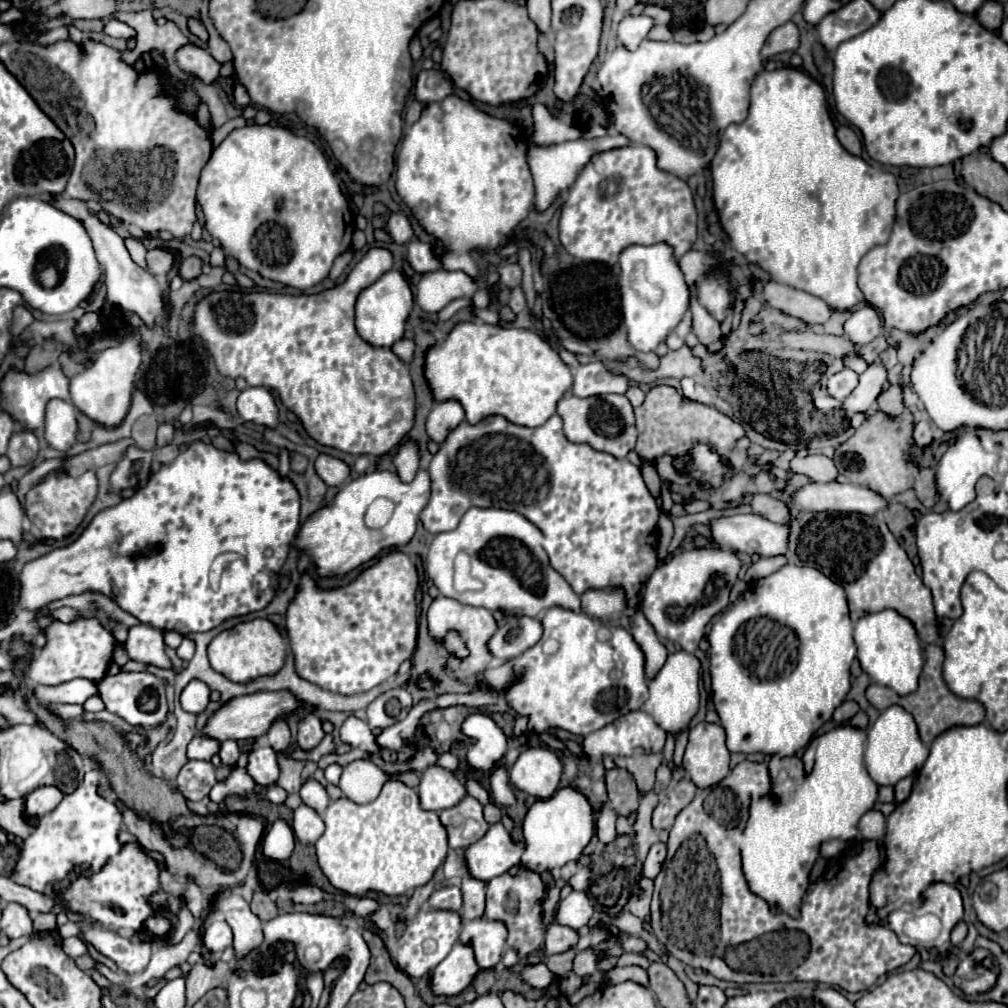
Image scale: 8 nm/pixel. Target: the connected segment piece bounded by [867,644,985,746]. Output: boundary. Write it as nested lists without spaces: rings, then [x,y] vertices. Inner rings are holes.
[[[929,644],[925,646],[925,666],[921,670],[921,676],[919,676],[919,688],[907,696],[899,696],[897,692],[893,692],[891,688],[887,686],[881,686],[881,684],[869,684],[867,688],[867,700],[877,708],[877,710],[885,710],[893,704],[905,708],[907,712],[913,714],[913,718],[917,720],[917,728],[919,728],[919,736],[921,740],[929,746],[931,740],[945,732],[947,728],[951,726],[975,726],[979,722],[983,722],[985,718],[985,708],[977,702],[977,700],[963,700],[963,698],[957,698],[949,688],[947,684],[943,682],[941,678],[941,664],[943,664],[943,648],[935,646],[935,644]]]

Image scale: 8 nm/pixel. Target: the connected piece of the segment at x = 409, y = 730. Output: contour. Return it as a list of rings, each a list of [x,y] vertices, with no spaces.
[[[401,720],[389,728],[385,728],[381,734],[375,736],[375,744],[383,750],[399,752],[415,734],[419,720]]]

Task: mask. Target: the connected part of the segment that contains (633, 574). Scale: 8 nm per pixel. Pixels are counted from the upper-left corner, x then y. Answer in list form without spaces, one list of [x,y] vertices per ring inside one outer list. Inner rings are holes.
[[[553,414],[543,426],[539,428],[527,428],[527,426],[517,426],[509,420],[505,420],[503,416],[487,416],[485,420],[481,420],[477,426],[471,426],[467,422],[463,422],[459,428],[455,428],[447,440],[439,446],[439,452],[433,456],[431,464],[429,464],[429,474],[431,474],[431,498],[427,502],[427,506],[421,512],[421,522],[425,526],[427,532],[437,534],[437,532],[449,532],[453,530],[461,516],[477,506],[477,508],[505,508],[505,510],[513,510],[513,512],[521,512],[529,522],[533,522],[545,536],[545,552],[549,556],[551,566],[569,582],[569,586],[581,594],[587,592],[589,588],[621,588],[625,592],[625,600],[631,600],[633,596],[637,596],[639,592],[643,592],[649,576],[653,574],[653,570],[659,564],[659,556],[657,556],[657,520],[661,516],[661,508],[657,504],[657,500],[653,498],[653,494],[649,492],[649,488],[645,486],[639,466],[635,466],[633,462],[625,460],[617,460],[615,456],[609,456],[607,452],[597,452],[595,448],[589,448],[589,444],[575,444],[571,440],[567,440],[567,436],[563,434],[561,428],[561,418],[557,414]]]

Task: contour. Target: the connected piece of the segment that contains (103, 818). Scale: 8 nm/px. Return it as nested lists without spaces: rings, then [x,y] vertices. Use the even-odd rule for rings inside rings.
[[[87,758],[87,764],[89,768],[77,790],[65,796],[53,812],[45,814],[33,828],[31,836],[23,842],[23,850],[13,874],[17,884],[45,892],[51,890],[49,886],[53,882],[65,880],[75,864],[101,868],[107,858],[119,852],[121,846],[117,842],[117,832],[121,830],[121,812],[111,800],[101,798],[97,792],[99,782],[103,782],[103,772],[97,760]]]

